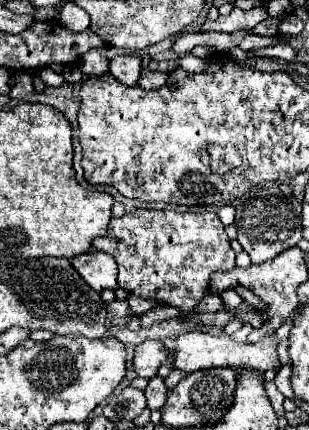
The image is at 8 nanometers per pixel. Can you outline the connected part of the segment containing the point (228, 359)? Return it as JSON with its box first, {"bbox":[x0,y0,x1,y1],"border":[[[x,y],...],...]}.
{"bbox":[164,332,280,374],"border":[[[188,332],[188,334],[180,334],[178,340],[166,338],[164,344],[168,350],[176,352],[174,366],[188,374],[196,370],[204,370],[204,368],[214,368],[214,366],[228,366],[240,372],[244,370],[266,372],[268,368],[280,366],[280,360],[276,354],[276,342],[270,342],[270,340],[260,340],[256,344],[238,344],[234,340],[224,340],[224,338],[216,338],[216,336],[202,334],[202,332]]]}

